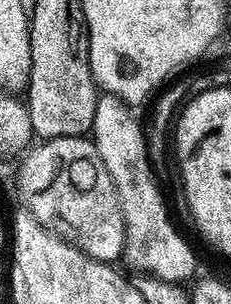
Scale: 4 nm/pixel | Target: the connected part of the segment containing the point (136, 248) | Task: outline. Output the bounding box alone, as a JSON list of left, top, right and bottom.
[90,93,197,284]

